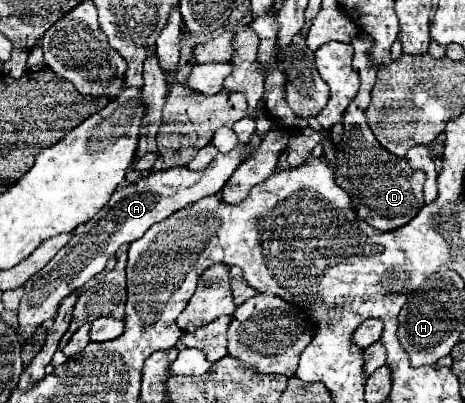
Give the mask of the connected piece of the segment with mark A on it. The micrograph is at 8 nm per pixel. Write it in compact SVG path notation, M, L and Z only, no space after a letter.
M246 116L240 122L236 122L232 130L236 132L236 136L240 140L240 148L236 148L228 154L218 154L214 158L214 162L210 162L208 168L190 170L186 166L176 166L176 168L154 170L134 184L116 188L110 202L100 212L96 212L94 218L80 224L76 228L74 238L40 270L40 274L32 276L24 284L24 296L18 306L18 334L24 336L26 340L30 340L32 334L38 330L38 326L42 326L46 320L52 320L56 316L60 302L68 294L82 288L90 278L94 278L98 272L102 272L112 254L116 254L122 246L142 238L144 232L152 224L168 218L176 210L180 210L204 196L220 192L224 188L224 184L228 182L228 178L234 174L234 170L246 160L244 146L256 132L256 118Z

